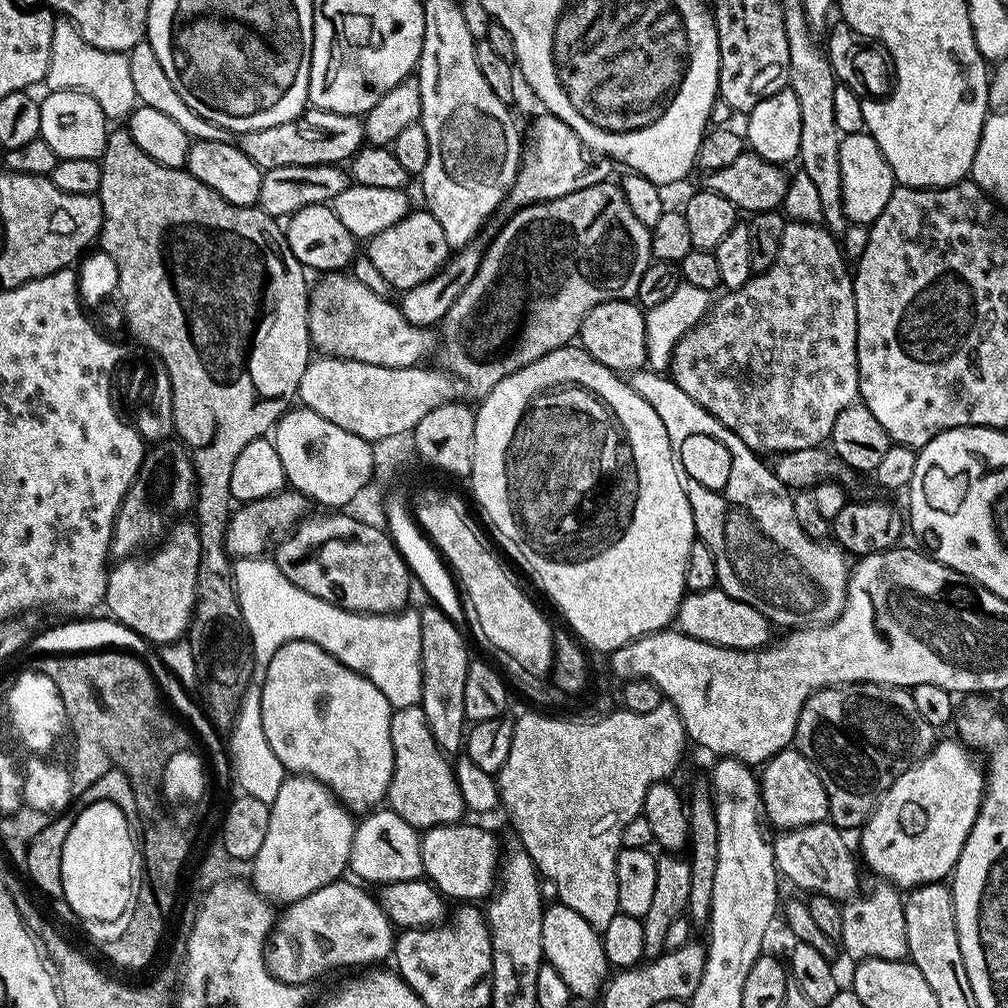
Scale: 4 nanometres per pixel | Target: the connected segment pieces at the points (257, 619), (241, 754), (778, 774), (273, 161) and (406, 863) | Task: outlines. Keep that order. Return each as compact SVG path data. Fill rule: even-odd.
M239 557L232 567L243 620L259 663L267 664L291 640L314 642L322 646L326 654L338 658L340 664L374 682L374 686L386 694L393 709L420 703L422 630L419 611L401 610L389 612L386 616L374 616L370 612L351 612L339 608L294 586L294 582L290 582L273 559L265 558Z
M249 683L244 691L244 697L241 698L236 711L236 720L232 723L228 735L226 747L231 779L236 779L239 791L243 795L258 798L258 802L266 802L271 806L274 798L278 798L278 789L282 786L286 769L282 762L278 762L278 754L270 750L270 742L266 742L266 730L262 730L262 698L259 683Z
M795 747L783 748L778 755L772 757L767 764L763 765L758 779L763 815L767 823L769 825L772 823L776 830L823 824L828 820L826 786L822 786L822 778L818 778L812 763Z
M309 107L300 117L290 122L282 122L282 126L266 126L262 130L241 132L238 136L238 147L250 162L254 162L261 170L278 166L314 166L315 164L343 165L365 147L364 122L360 116L334 114L321 108Z
M380 806L369 811L357 823L354 838L350 842L348 868L353 872L351 875L357 881L373 884L372 886L421 879L424 876L424 867L420 837L418 829L410 826L406 818L398 818L398 814L394 814L391 808Z

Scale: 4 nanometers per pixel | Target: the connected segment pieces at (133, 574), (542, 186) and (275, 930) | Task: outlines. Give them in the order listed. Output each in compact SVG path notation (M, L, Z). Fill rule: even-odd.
M173 523L169 533L155 550L147 554L137 555L135 558L124 558L120 565L113 567L108 574L108 585L103 603L108 604L107 615L134 630L149 645L172 644L176 639L187 633L188 625L192 623L192 612L196 608L196 587L198 586L198 562L202 554L200 535L195 523Z
M540 114L532 124L533 140L527 141L522 152L520 173L508 192L507 207L519 210L529 204L541 204L544 200L562 198L574 194L574 190L586 190L586 186L603 184L614 169L613 161L584 147L584 143L556 116Z
M341 878L330 882L326 886L322 886L318 890L314 890L314 894L306 894L306 898L301 900L293 900L291 904L283 909L284 913L279 913L278 919L272 925L272 933L268 935L268 942L264 949L264 959L268 961L268 968L274 976L287 984L303 984L307 985L308 980L312 980L315 976L320 976L323 972L328 972L331 968L348 968L351 964L364 964L360 966L376 966L384 959L391 957L394 952L394 926L390 922L390 918L386 916L382 910L379 899L375 895L372 896L367 892L367 887L361 886L359 883L353 882L348 878Z

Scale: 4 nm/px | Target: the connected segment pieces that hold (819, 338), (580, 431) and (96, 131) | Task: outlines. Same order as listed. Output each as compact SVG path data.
M785 223L782 234L782 247L778 250L778 258L774 266L770 266L764 272L757 272L741 288L733 288L725 291L720 301L711 305L710 311L699 324L687 332L676 344L672 351L670 365L670 377L674 383L682 388L683 393L688 394L694 402L709 411L722 426L726 426L750 450L757 454L774 452L781 454L807 448L819 448L831 437L834 430L834 418L846 410L846 406L857 403L860 395L858 386L858 358L856 357L856 339L858 338L858 314L856 313L856 299L854 298L854 276L850 271L849 261L846 259L837 237L833 236L827 228L820 224Z
M579 346L555 348L542 358L522 366L514 374L502 378L483 397L480 408L475 409L474 462L472 463L472 492L480 503L488 520L512 544L520 544L520 552L536 575L540 588L560 607L568 619L567 627L589 649L611 654L618 648L625 648L631 640L649 636L651 632L665 631L675 621L680 601L686 595L686 566L690 558L690 546L698 539L692 507L686 498L686 490L680 481L680 470L672 454L666 426L646 399L633 390L623 375L611 372L589 352Z
M78 90L48 92L45 97L40 100L39 139L44 140L59 159L100 160L106 150L110 131L110 121L102 114L102 106L98 106L90 94L82 94Z

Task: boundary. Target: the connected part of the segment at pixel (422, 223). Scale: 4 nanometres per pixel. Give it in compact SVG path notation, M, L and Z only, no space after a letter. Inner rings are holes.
M427 210L409 211L407 216L401 216L386 230L371 237L367 244L366 255L374 262L375 269L386 278L386 282L396 290L407 290L426 282L440 271L450 255L446 234L442 234L438 218L434 218Z

